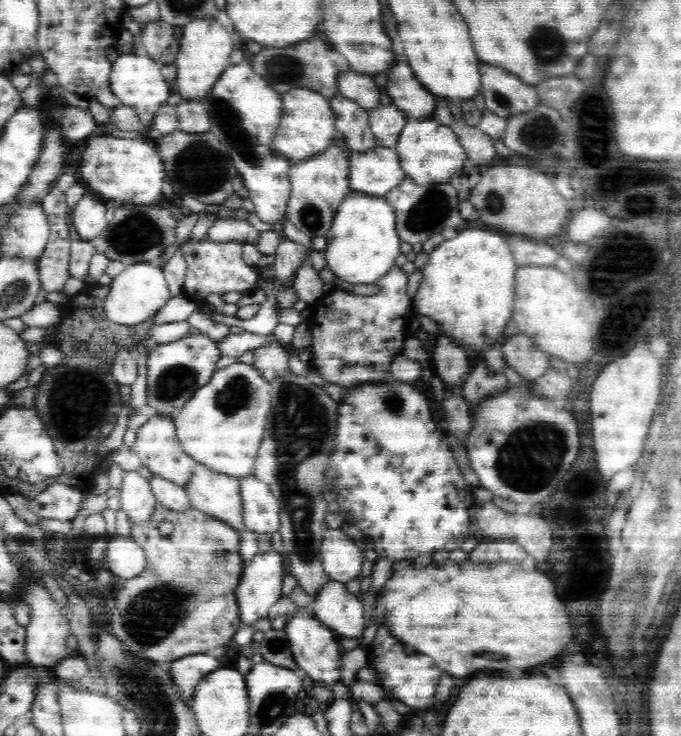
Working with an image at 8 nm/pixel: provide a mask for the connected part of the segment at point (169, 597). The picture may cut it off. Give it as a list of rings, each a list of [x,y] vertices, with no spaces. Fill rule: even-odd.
[[[158,503],[147,522],[143,525],[131,522],[130,530],[130,537],[146,553],[146,570],[141,575],[117,583],[120,588],[117,587],[110,598],[110,602],[114,602],[116,614],[108,621],[108,627],[130,652],[154,662],[168,662],[188,654],[214,654],[224,650],[241,625],[236,596],[245,563],[238,553],[241,534],[226,521],[193,507],[190,510],[174,511]],[[162,522],[172,524],[171,535],[160,534],[158,524]]]

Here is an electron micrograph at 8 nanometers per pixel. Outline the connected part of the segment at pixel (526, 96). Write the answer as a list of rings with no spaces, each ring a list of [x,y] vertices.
[[[482,63],[479,71],[479,91],[484,96],[486,110],[508,120],[512,115],[530,112],[538,106],[538,93],[534,85],[526,84],[502,67]]]

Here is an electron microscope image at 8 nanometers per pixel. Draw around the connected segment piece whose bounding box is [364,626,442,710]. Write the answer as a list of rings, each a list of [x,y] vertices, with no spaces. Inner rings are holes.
[[[384,626],[378,628],[373,642],[364,650],[365,661],[368,662],[370,668],[374,668],[376,671],[377,682],[387,696],[403,702],[414,710],[418,710],[418,708],[424,710],[434,702],[434,694],[436,694],[436,688],[438,688],[438,678],[442,674],[442,670],[438,666],[422,666],[422,668],[412,666],[408,662],[408,658],[414,658],[414,656],[420,656],[420,654],[414,654],[410,648],[406,648],[396,638],[392,638],[390,632]]]

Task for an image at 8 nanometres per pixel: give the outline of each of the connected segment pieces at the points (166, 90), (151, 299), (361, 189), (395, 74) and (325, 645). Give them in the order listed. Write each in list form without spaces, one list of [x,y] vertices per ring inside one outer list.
[[[143,51],[132,54],[119,53],[117,60],[112,63],[109,78],[112,92],[120,99],[122,105],[128,105],[138,113],[140,121],[148,129],[152,128],[156,111],[167,103],[173,89],[163,77],[163,66],[164,64],[153,60]]]
[[[144,262],[126,266],[109,284],[109,292],[103,302],[104,318],[130,326],[154,317],[158,309],[171,299],[164,276],[164,270],[154,264]]]
[[[376,145],[364,152],[350,153],[350,192],[384,197],[406,177],[393,148]]]
[[[398,62],[398,64],[390,67],[390,72],[386,73],[385,87],[386,94],[390,98],[390,104],[396,105],[408,119],[431,118],[433,110],[439,105],[438,97],[434,96],[422,83],[418,82],[418,78],[414,76],[414,70],[410,68],[410,64],[408,62]]]
[[[299,608],[294,614],[287,614],[288,622],[283,631],[287,634],[288,647],[291,649],[294,660],[300,669],[310,678],[322,685],[331,687],[342,678],[343,651],[340,651],[338,638],[334,631],[317,620],[316,616],[307,614]]]

